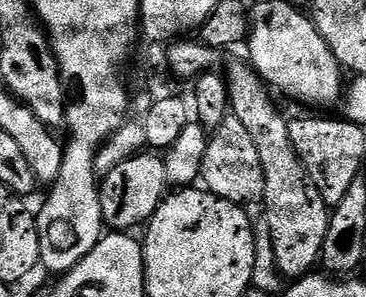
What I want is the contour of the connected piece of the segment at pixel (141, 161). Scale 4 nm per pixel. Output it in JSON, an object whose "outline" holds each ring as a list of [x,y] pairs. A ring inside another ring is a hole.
{"outline":[[[136,154],[128,156],[110,165],[107,173],[102,173],[98,181],[99,197],[101,198],[101,214],[103,223],[108,229],[116,232],[135,230],[138,226],[146,225],[151,215],[159,208],[159,203],[168,191],[167,175],[163,165],[163,156],[159,154]]]}

